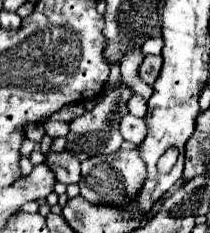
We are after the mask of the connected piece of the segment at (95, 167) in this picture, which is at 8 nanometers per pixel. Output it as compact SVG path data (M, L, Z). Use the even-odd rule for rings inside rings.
M118 150L108 156L94 156L82 162L82 176L80 176L80 194L92 204L106 204L106 206L126 206L142 192L142 182L146 180L146 164L140 158L140 150Z

